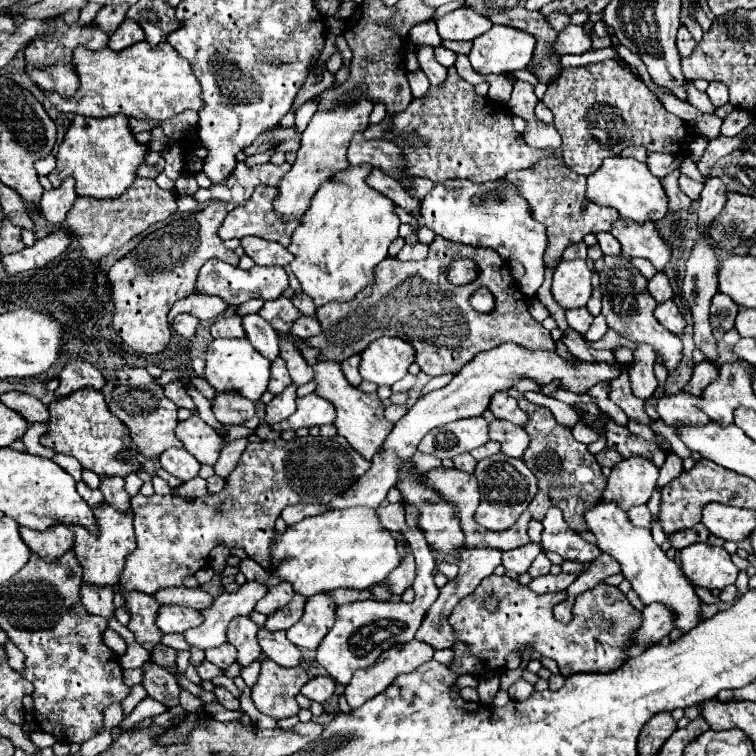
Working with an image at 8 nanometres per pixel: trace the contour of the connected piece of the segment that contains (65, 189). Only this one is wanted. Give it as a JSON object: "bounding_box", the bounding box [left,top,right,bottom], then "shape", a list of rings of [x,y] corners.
{"bounding_box":[39,176,77,224],"shape":[[[73,176],[65,178],[61,182],[59,188],[53,190],[45,190],[43,198],[39,202],[39,212],[43,214],[43,218],[47,218],[49,222],[61,224],[65,220],[65,214],[69,212],[69,208],[73,206],[73,200],[77,198],[75,194],[75,184],[73,184]]]}

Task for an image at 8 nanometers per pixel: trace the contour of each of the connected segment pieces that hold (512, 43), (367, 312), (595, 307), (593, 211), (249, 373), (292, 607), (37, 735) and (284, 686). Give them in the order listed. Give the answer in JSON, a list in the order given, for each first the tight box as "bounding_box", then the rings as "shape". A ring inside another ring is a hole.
[{"bounding_box":[469,26,535,76],"shape":[[[493,26],[473,40],[469,60],[473,70],[483,76],[505,74],[523,70],[533,56],[533,50],[535,38],[531,34],[509,26]]]},{"bounding_box":[309,236,555,378],"shape":[[[435,236],[435,240],[431,242],[427,260],[401,262],[397,258],[385,258],[381,264],[377,264],[373,282],[369,286],[365,286],[357,294],[357,298],[353,298],[349,302],[333,300],[333,302],[317,308],[317,320],[321,322],[323,332],[321,332],[321,336],[309,338],[309,344],[313,344],[315,348],[321,348],[321,356],[325,356],[325,360],[343,362],[345,358],[349,358],[353,354],[361,354],[373,340],[377,340],[381,336],[397,336],[397,338],[413,344],[413,348],[417,352],[415,364],[419,366],[421,372],[425,372],[431,378],[439,378],[445,374],[457,374],[475,354],[479,354],[483,350],[497,348],[505,342],[515,342],[527,350],[553,350],[555,348],[555,342],[553,342],[549,330],[545,330],[537,320],[531,318],[531,314],[527,310],[525,294],[517,288],[517,282],[513,280],[513,276],[509,272],[509,264],[505,260],[501,260],[501,256],[497,256],[497,252],[493,252],[491,248],[465,248],[465,244],[449,244],[449,240],[441,240],[441,236]],[[461,258],[475,260],[479,274],[473,282],[455,286],[447,280],[447,268],[451,266],[451,262],[461,260]],[[479,286],[487,286],[497,298],[497,306],[489,314],[471,312],[469,296]]]},{"bounding_box":[587,276,601,316],"shape":[[[593,276],[593,294],[591,300],[587,302],[587,310],[591,316],[599,316],[601,312],[601,292],[599,292],[599,276]]]},{"bounding_box":[505,148,621,268],"shape":[[[557,148],[551,158],[541,160],[527,170],[509,172],[505,180],[517,184],[519,192],[525,196],[525,200],[529,200],[529,206],[533,208],[533,218],[537,218],[541,224],[547,226],[549,248],[545,250],[545,266],[555,268],[557,260],[561,258],[567,246],[571,246],[573,242],[581,242],[585,234],[609,232],[611,226],[617,220],[621,220],[617,210],[593,204],[585,196],[585,176],[565,168],[561,160],[561,148]]]},{"bounding_box":[205,338,271,400],"shape":[[[217,338],[209,344],[205,356],[205,380],[219,392],[241,392],[249,400],[259,400],[269,384],[271,362],[257,352],[247,338]]]},{"bounding_box":[265,594,305,632],"shape":[[[295,594],[293,602],[289,602],[289,606],[281,608],[281,612],[275,612],[267,618],[265,622],[265,630],[269,632],[277,632],[277,630],[287,630],[291,628],[301,616],[303,616],[303,606],[305,606],[305,596]]]},{"bounding_box":[30,729,56,750],"shape":[[[39,729],[37,732],[31,733],[30,738],[35,746],[40,750],[52,746],[56,742],[56,738],[54,736],[51,736],[51,734]]]},{"bounding_box":[251,660,307,720],"shape":[[[263,660],[261,674],[253,686],[251,698],[259,712],[275,720],[283,720],[299,712],[295,696],[305,682],[307,674],[301,666],[285,668],[275,664],[273,660]]]}]

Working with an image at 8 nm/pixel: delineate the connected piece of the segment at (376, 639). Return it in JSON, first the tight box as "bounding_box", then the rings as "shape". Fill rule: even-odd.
{"bounding_box":[317,504,439,684],"shape":[[[387,504],[387,506],[379,506],[377,508],[377,516],[379,522],[393,532],[403,532],[407,542],[409,542],[409,550],[415,556],[417,562],[417,576],[413,582],[413,590],[415,590],[415,600],[413,604],[405,604],[405,602],[377,602],[377,600],[357,600],[351,604],[343,604],[337,606],[337,614],[335,614],[335,626],[329,630],[329,634],[321,640],[319,648],[317,648],[317,662],[329,672],[329,676],[333,676],[339,684],[347,684],[353,676],[355,670],[359,668],[367,668],[371,666],[379,654],[383,654],[385,650],[389,650],[395,644],[405,644],[411,642],[417,628],[421,626],[421,620],[427,612],[427,608],[437,600],[439,596],[439,588],[435,586],[433,580],[433,570],[435,570],[435,560],[429,552],[427,540],[421,534],[419,528],[409,528],[405,524],[405,510],[403,504]]]}

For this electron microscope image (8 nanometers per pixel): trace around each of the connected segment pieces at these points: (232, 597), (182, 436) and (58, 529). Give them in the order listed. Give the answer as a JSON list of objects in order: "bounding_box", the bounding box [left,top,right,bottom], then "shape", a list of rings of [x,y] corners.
[{"bounding_box":[185,582,267,650],"shape":[[[245,582],[235,594],[221,594],[213,600],[213,604],[203,614],[203,624],[185,632],[185,640],[189,646],[209,650],[217,648],[227,640],[227,626],[235,616],[251,614],[255,604],[265,596],[267,586],[257,582]]]},{"bounding_box":[175,416,221,464],"shape":[[[191,416],[183,422],[179,422],[175,428],[175,434],[183,442],[185,450],[191,456],[195,456],[201,464],[217,462],[219,452],[221,452],[221,438],[199,416]]]},{"bounding_box":[19,522,73,562],"shape":[[[61,522],[53,524],[45,532],[21,526],[19,534],[23,542],[31,548],[31,552],[39,554],[43,560],[49,560],[49,562],[53,562],[57,556],[65,554],[73,546],[73,532]]]}]

